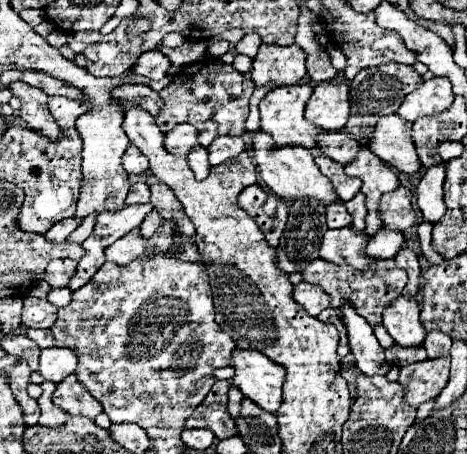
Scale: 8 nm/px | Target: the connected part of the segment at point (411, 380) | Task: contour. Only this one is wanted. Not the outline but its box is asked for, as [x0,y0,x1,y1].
[400,354,450,406]

